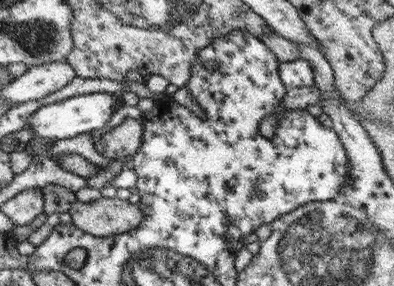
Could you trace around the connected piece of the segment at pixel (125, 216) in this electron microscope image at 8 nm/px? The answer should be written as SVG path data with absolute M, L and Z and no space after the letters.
M101 197L94 202L75 201L68 213L73 227L95 237L131 231L143 220L143 212L134 199L125 201L116 197Z

